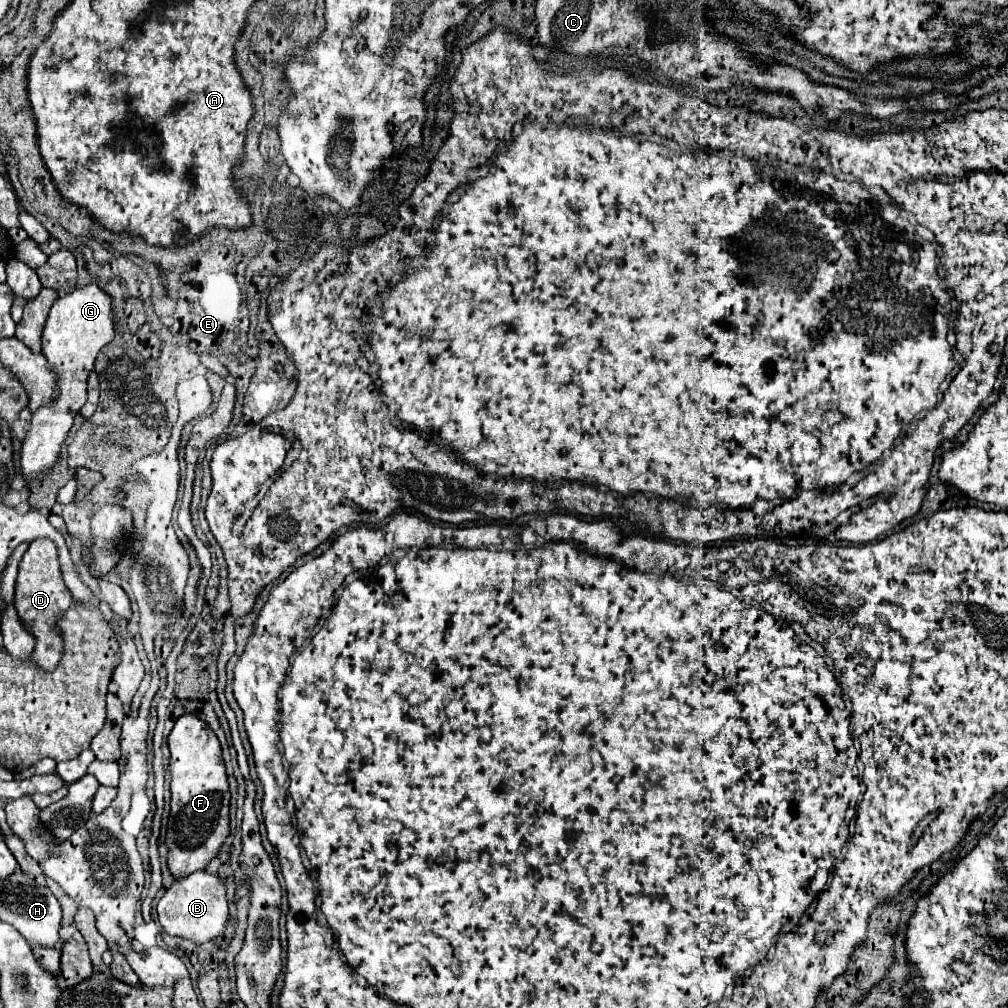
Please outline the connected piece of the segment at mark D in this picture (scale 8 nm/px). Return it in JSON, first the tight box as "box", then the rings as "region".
{"box":[15,539,75,671],"region":[[[35,539],[29,545],[29,549],[25,551],[19,563],[15,593],[17,593],[17,599],[15,599],[17,615],[21,623],[27,625],[31,635],[35,637],[35,649],[31,657],[41,669],[53,671],[57,667],[57,661],[61,661],[61,655],[63,655],[63,639],[61,639],[57,621],[63,617],[63,613],[69,607],[75,605],[75,601],[63,583],[59,559],[57,559],[57,545],[51,543],[51,539]]]}

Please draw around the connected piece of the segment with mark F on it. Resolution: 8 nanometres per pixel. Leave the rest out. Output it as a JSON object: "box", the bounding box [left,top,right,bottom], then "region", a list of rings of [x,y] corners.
{"box":[167,713,229,879],"region":[[[185,713],[175,721],[169,733],[171,749],[171,815],[167,823],[169,869],[175,879],[187,877],[191,871],[205,869],[221,851],[229,835],[229,783],[221,757],[221,743],[213,729],[193,713]]]}

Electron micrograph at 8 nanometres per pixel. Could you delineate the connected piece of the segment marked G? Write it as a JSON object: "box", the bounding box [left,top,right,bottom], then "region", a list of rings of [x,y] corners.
{"box":[21,285,115,483],"region":[[[99,285],[79,287],[73,293],[61,295],[49,313],[43,329],[43,355],[55,367],[59,375],[61,395],[53,403],[47,403],[33,411],[31,429],[21,447],[21,473],[27,483],[41,479],[59,455],[59,449],[73,425],[75,415],[87,401],[87,377],[93,371],[93,363],[99,351],[115,337],[115,321],[111,297]]]}

